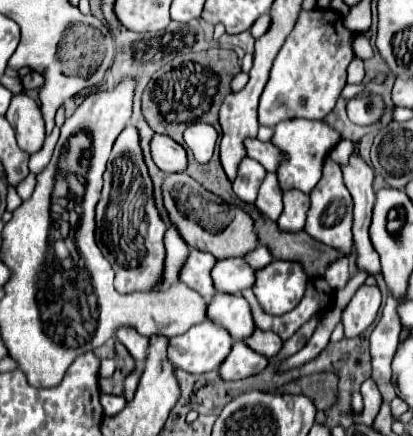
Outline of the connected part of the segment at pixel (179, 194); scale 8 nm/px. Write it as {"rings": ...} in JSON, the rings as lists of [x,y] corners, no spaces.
{"rings":[[[174,173],[166,177],[164,203],[172,217],[172,223],[178,225],[180,235],[186,239],[188,245],[192,245],[192,249],[208,251],[216,259],[228,259],[228,257],[244,257],[258,247],[252,217],[244,209],[226,203],[214,193],[208,193],[186,173]]]}

